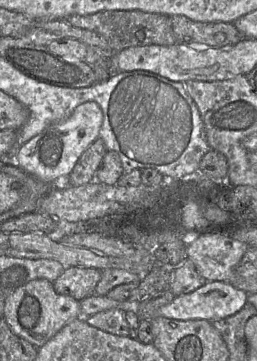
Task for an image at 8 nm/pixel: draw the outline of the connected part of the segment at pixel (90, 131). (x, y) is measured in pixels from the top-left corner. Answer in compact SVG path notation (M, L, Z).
M96 102L79 105L68 119L50 125L19 148L16 155L18 167L45 183L60 186L70 175L81 155L99 138L102 123L102 109Z

